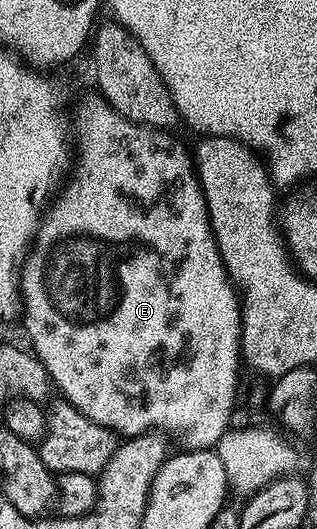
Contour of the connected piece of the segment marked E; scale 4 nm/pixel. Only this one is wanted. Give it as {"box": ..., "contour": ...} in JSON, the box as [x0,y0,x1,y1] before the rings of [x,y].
{"box":[20,95,242,450],"contour":[[[93,95],[84,97],[79,102],[78,109],[75,112],[73,109],[72,140],[76,145],[76,155],[72,160],[72,171],[69,173],[65,183],[61,185],[56,199],[45,209],[44,215],[38,225],[38,233],[34,235],[34,242],[30,245],[30,251],[27,252],[25,260],[20,265],[20,300],[24,305],[26,332],[30,335],[31,342],[34,343],[32,345],[32,351],[37,356],[38,361],[46,368],[53,387],[57,391],[58,388],[62,391],[59,393],[61,393],[68,403],[76,406],[76,410],[80,410],[80,414],[92,418],[92,422],[96,422],[100,426],[112,430],[119,437],[129,438],[131,436],[143,436],[145,432],[160,432],[170,438],[179,436],[182,439],[181,447],[186,450],[192,448],[214,448],[220,442],[222,435],[230,431],[232,427],[232,421],[230,419],[234,416],[234,403],[238,400],[238,368],[240,369],[240,357],[242,355],[242,305],[240,303],[239,293],[236,291],[236,285],[226,273],[226,267],[220,258],[220,250],[214,241],[214,231],[210,228],[210,219],[208,218],[206,203],[204,202],[204,194],[198,181],[198,174],[194,171],[194,157],[191,149],[189,147],[185,148],[173,136],[175,134],[173,131],[164,128],[147,128],[144,124],[132,122],[128,118],[121,116],[107,100],[102,99],[101,95]]]}

